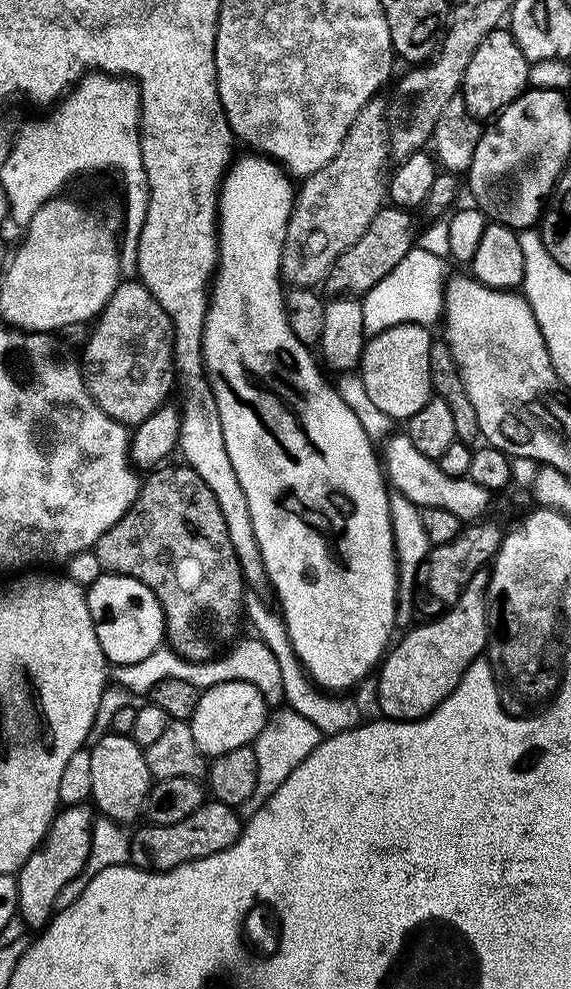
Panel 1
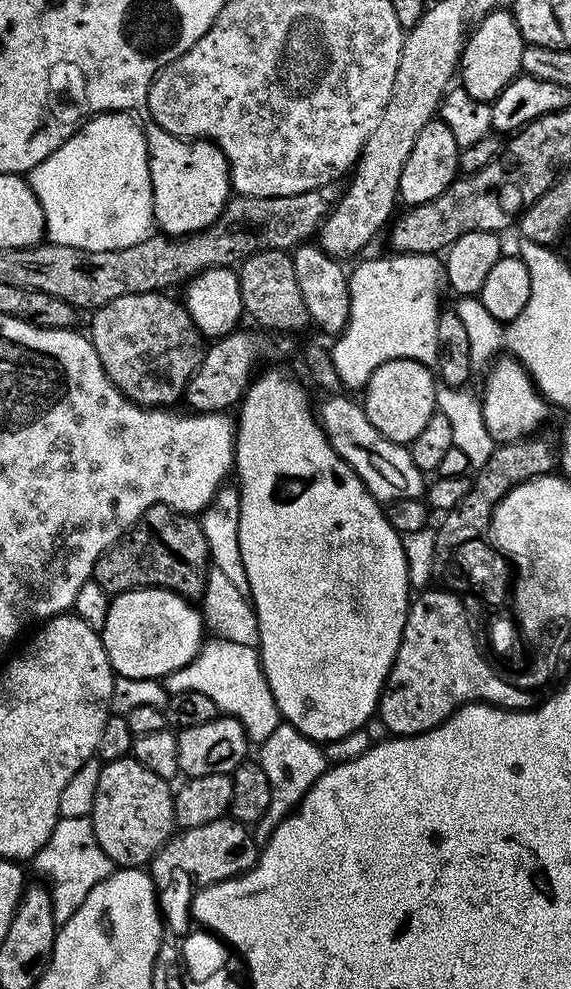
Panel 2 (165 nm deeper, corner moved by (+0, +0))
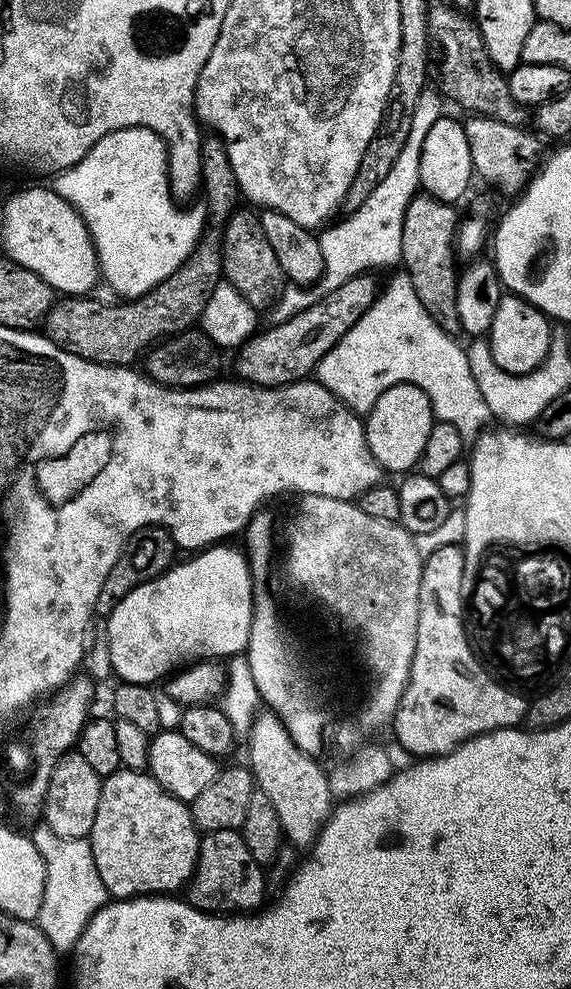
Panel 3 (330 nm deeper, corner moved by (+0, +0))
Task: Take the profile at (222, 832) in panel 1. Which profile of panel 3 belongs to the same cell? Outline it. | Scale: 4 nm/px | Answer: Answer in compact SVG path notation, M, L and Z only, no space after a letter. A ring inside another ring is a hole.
M237 829L207 833L200 841L196 870L186 885L186 899L209 914L251 914L265 903L264 872Z

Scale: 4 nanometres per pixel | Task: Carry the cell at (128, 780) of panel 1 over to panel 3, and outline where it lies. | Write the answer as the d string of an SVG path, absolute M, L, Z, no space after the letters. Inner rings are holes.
M119 768L114 774L103 777L98 794L98 815L90 843L94 854L94 866L102 877L109 897L129 900L132 896L162 896L176 894L191 880L200 853L201 833L192 821L192 809L185 801L172 796L147 771L135 772Z

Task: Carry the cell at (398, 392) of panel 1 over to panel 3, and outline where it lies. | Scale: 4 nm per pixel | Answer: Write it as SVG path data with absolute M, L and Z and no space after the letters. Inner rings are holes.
M410 384L390 386L366 413L364 433L370 446L370 454L374 454L374 458L385 473L411 473L420 463L420 455L422 449L426 447L426 437L430 434L433 423L431 398L418 386Z

